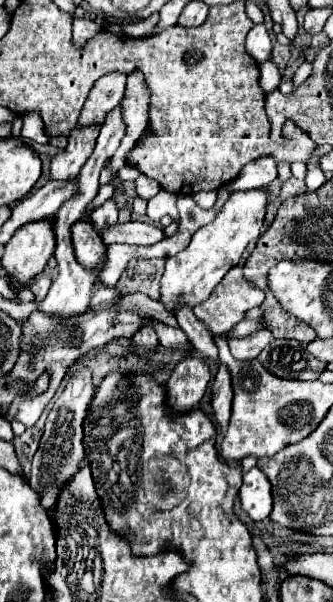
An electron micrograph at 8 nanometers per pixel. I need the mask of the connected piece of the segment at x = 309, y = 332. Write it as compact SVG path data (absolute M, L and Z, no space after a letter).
M268 292L266 300L260 306L262 316L266 320L266 326L270 328L274 338L294 338L302 344L308 344L316 338L316 332L312 326L306 326L306 323L300 321L298 318L282 310L280 302Z

